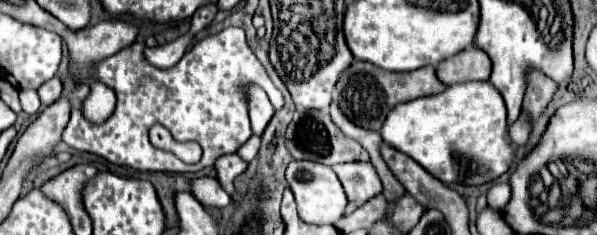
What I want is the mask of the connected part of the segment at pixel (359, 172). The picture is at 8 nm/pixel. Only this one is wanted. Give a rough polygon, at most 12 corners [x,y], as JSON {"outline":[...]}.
{"outline":[[370,162],[332,166],[350,202],[362,206],[382,192]]}

